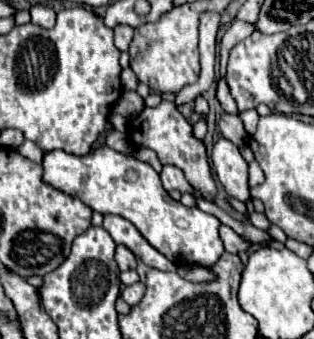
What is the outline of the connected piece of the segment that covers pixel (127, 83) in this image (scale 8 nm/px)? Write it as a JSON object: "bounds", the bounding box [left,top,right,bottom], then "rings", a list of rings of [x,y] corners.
{"bounds":[120,67,138,91],"rings":[[[130,67],[122,70],[120,79],[124,91],[136,91],[138,80]]]}

